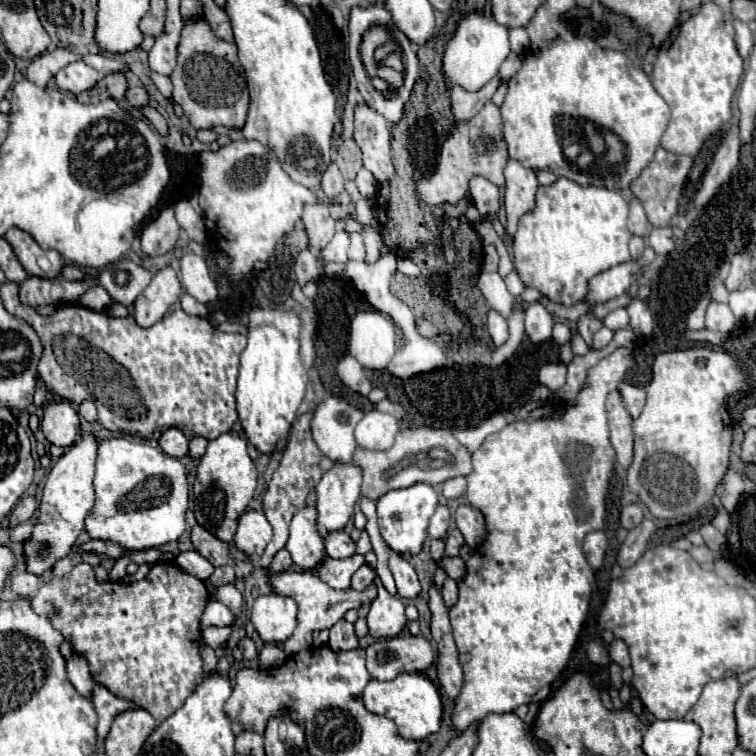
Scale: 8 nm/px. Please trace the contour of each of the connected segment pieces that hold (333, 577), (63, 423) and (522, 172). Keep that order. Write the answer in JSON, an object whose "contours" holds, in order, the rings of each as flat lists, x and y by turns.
{"contours":[[[355,553,353,556,342,560,325,558,325,562,315,570,319,578,337,590,349,590,351,588,351,576,365,564,363,555]],[[53,402,45,406,41,430,45,438,55,446,71,446,79,440,81,428,79,428,79,416,71,402]],[[509,158,507,166,505,166,505,210,507,210,507,234,513,238,515,230,517,230,517,222,519,218,533,210,533,200,535,200,535,192,537,192,537,176,535,170,525,168,519,160]]]}

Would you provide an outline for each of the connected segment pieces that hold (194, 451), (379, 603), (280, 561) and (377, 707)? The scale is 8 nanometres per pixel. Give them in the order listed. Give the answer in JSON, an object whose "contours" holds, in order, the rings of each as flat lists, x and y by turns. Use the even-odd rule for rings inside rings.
{"contours":[[[191,438,189,456,191,458,201,458,205,454,205,448,207,448,207,440,205,438]],[[380,578,375,579,377,585,377,598,371,602,371,610,367,614,369,634,373,638,391,638,397,636,405,624,405,604,399,596,389,594,381,584]],[[279,550,277,554,275,554,275,558,273,558,273,562,271,562,271,572,273,574,281,574,281,572,285,572,285,570,289,570,289,566,291,566,293,562,291,562,291,556,289,556,289,552,287,550]],[[421,672,399,674,389,682,371,680,363,692,363,704,369,712,391,718,399,734,409,740,425,740,427,736,439,732,441,728,441,698,437,686]]]}

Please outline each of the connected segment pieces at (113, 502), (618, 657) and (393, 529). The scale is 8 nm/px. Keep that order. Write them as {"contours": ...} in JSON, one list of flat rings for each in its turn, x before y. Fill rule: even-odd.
{"contours":[[[129,435,101,440,93,484,95,506,85,518,85,530,93,540,109,540,127,550,147,550,175,542,183,534,189,500,185,466,167,456,157,440]],[[615,638,615,640,609,644,609,658,611,658,611,662,619,664,621,668,623,668,623,666,629,666,629,652,627,652,627,646,625,646,623,640,617,640,617,638]],[[423,482,383,494,377,500,377,516,379,516,379,532,381,532,383,540,387,542,387,546,403,556,413,556,413,554,421,552,423,536,427,538,427,524,429,524,429,518,435,510,437,502,439,502,439,498,437,498,437,492,433,490,433,486,423,484]]]}

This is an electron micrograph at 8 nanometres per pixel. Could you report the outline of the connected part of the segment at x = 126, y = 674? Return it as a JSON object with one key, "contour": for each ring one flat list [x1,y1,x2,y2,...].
{"contour":[[165,562,151,566,149,574,133,584,101,584,95,580,93,568,89,564,77,564,73,572,59,580,47,582,31,598,31,606,37,610,37,614,53,618,53,626,57,626,63,638,71,640,73,650,87,656,91,676,97,684,105,686,111,694,149,710,149,714,153,714,157,722,163,722,165,718,175,714,193,694,205,674,203,660,199,654,199,618,207,602,209,592,199,578]]}

